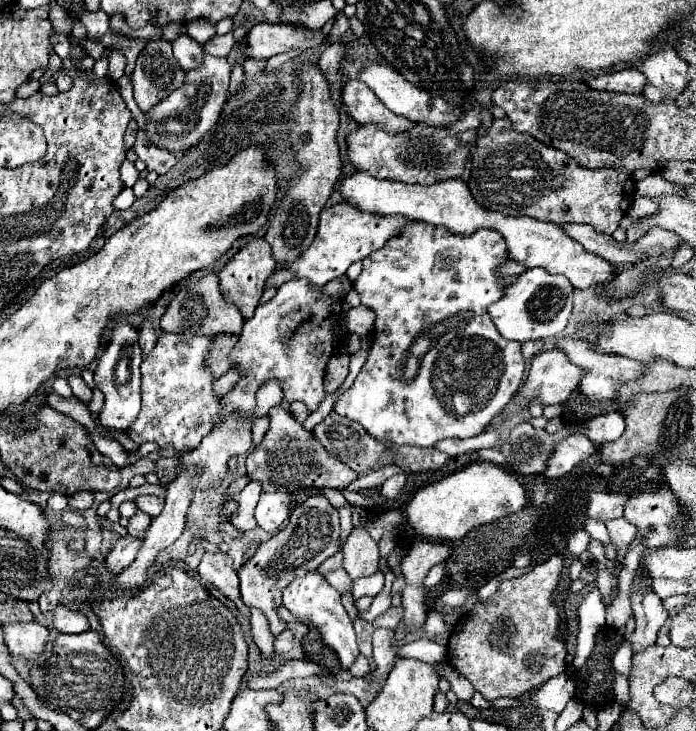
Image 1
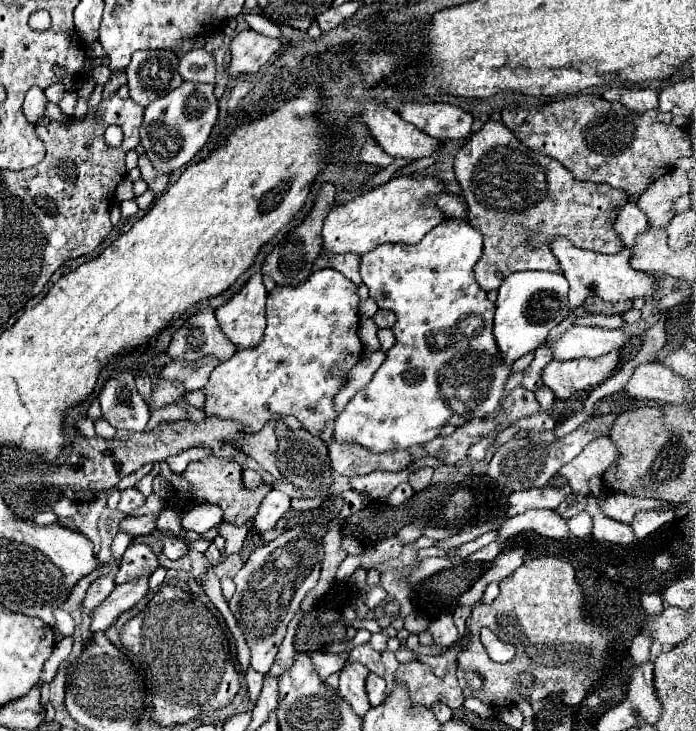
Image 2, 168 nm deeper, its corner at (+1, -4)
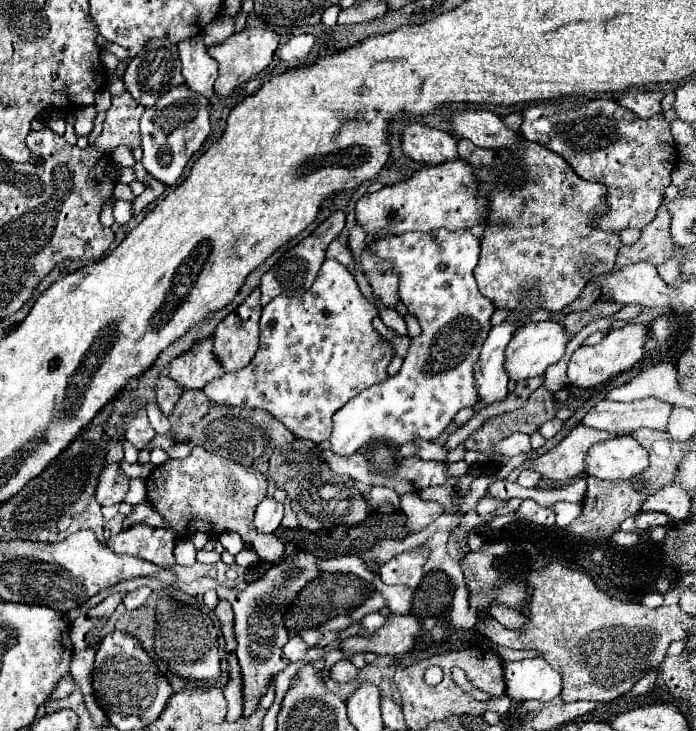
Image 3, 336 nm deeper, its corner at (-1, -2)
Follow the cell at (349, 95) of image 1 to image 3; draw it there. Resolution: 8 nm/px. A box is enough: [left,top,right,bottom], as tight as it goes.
[400,122,458,164]

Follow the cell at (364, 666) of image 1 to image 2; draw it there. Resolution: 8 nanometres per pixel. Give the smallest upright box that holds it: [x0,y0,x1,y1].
[366,674,386,706]

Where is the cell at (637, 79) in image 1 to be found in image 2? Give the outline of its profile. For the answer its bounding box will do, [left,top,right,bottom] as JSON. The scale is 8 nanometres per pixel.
[602,88,658,112]

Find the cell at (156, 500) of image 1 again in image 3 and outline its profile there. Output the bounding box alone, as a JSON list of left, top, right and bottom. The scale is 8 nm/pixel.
[96,462,130,506]

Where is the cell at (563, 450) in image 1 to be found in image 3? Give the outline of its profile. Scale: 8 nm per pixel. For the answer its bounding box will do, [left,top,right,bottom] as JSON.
[586,436,648,480]

